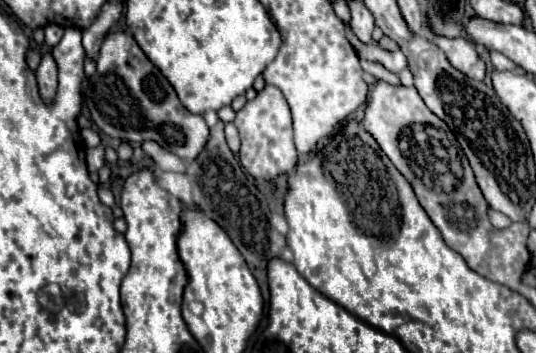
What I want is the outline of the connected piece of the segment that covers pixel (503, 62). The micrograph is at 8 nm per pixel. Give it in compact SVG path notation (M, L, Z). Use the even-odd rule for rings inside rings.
M490 51L490 59L492 59L492 67L496 71L516 71L516 63L498 51Z

